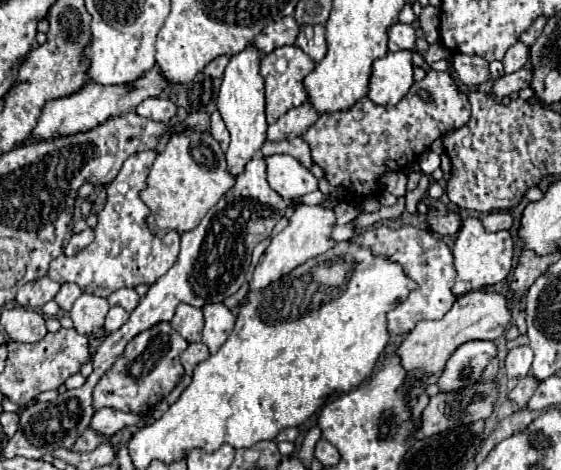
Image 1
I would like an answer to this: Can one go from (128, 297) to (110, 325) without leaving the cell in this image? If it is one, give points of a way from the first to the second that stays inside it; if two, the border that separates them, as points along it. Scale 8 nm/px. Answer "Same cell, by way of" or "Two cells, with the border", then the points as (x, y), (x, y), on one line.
Two cells, with the border (111, 306), (120, 306), (123, 307), (126, 311), (130, 312)

